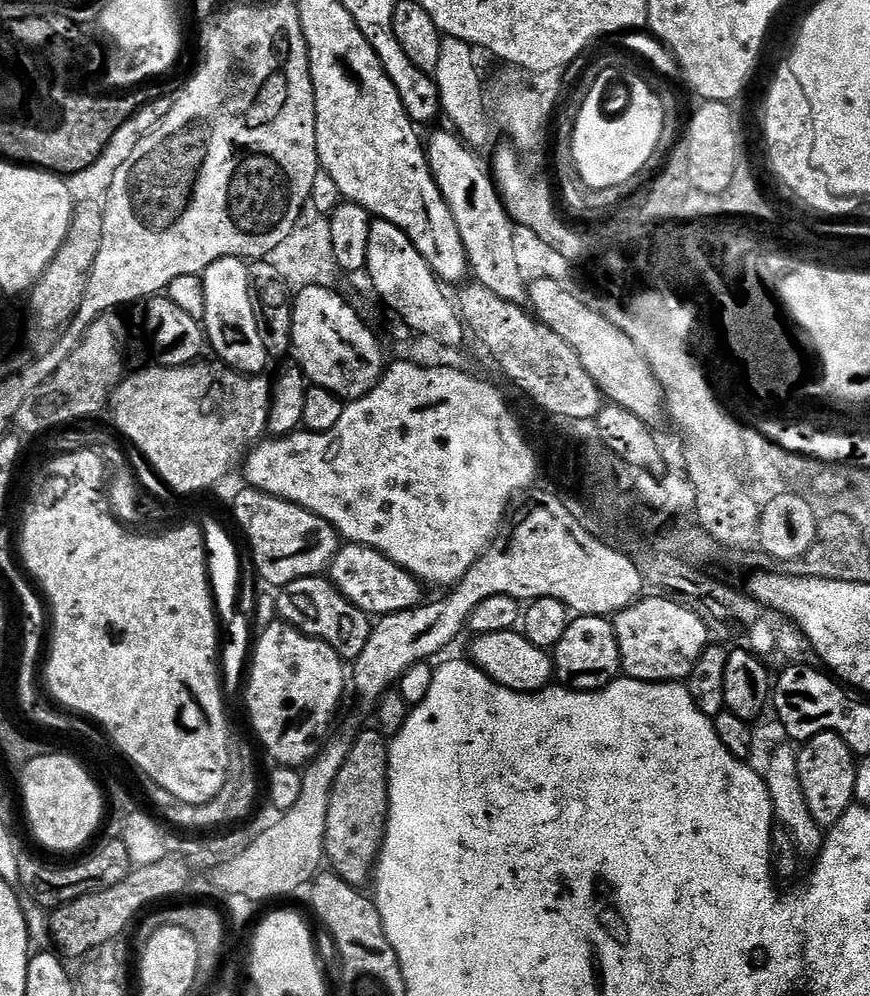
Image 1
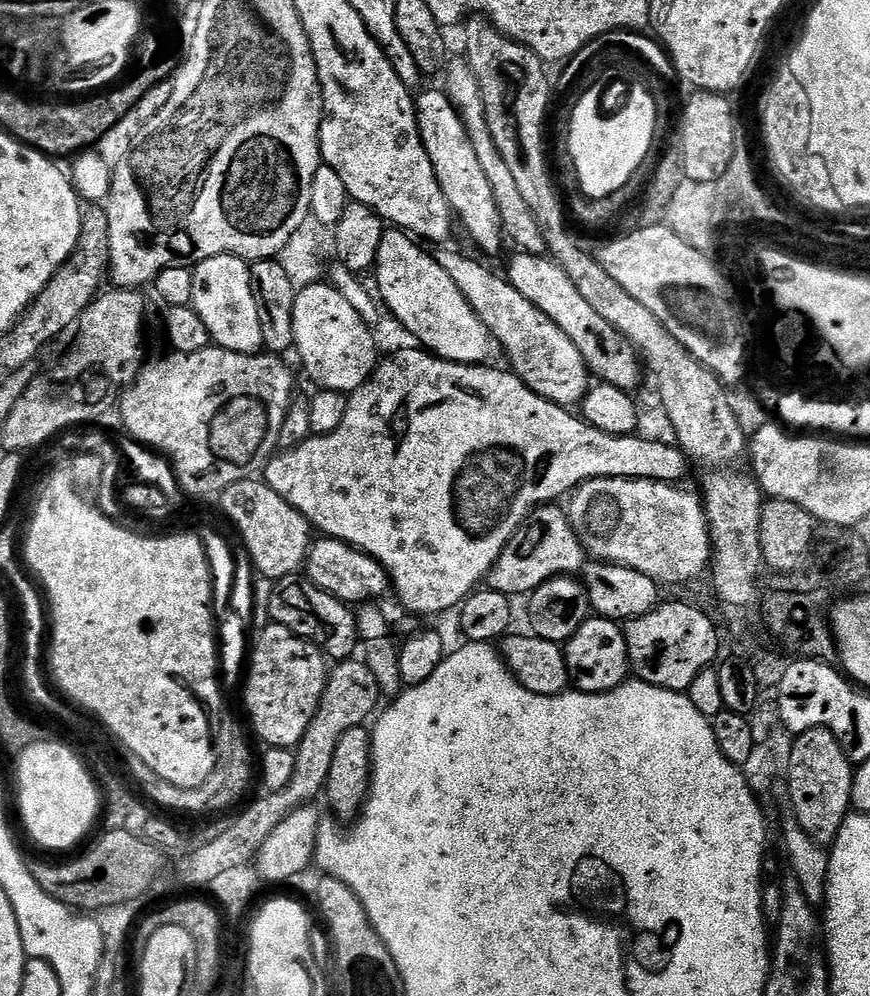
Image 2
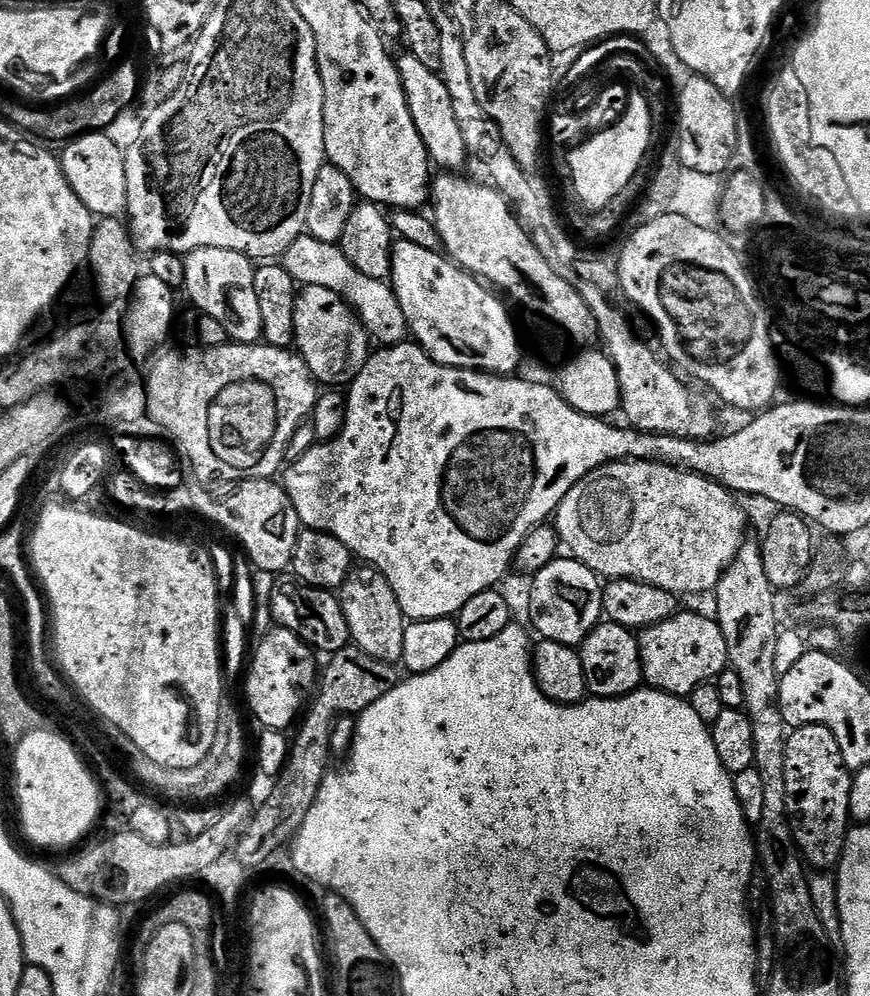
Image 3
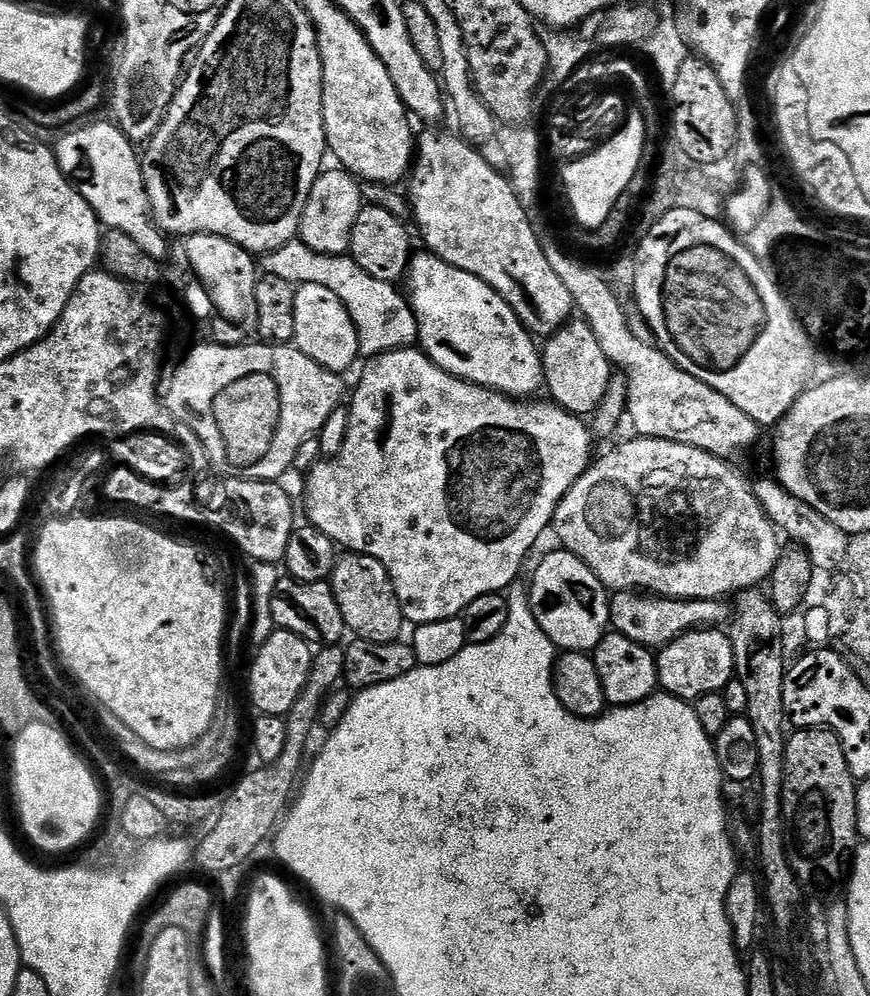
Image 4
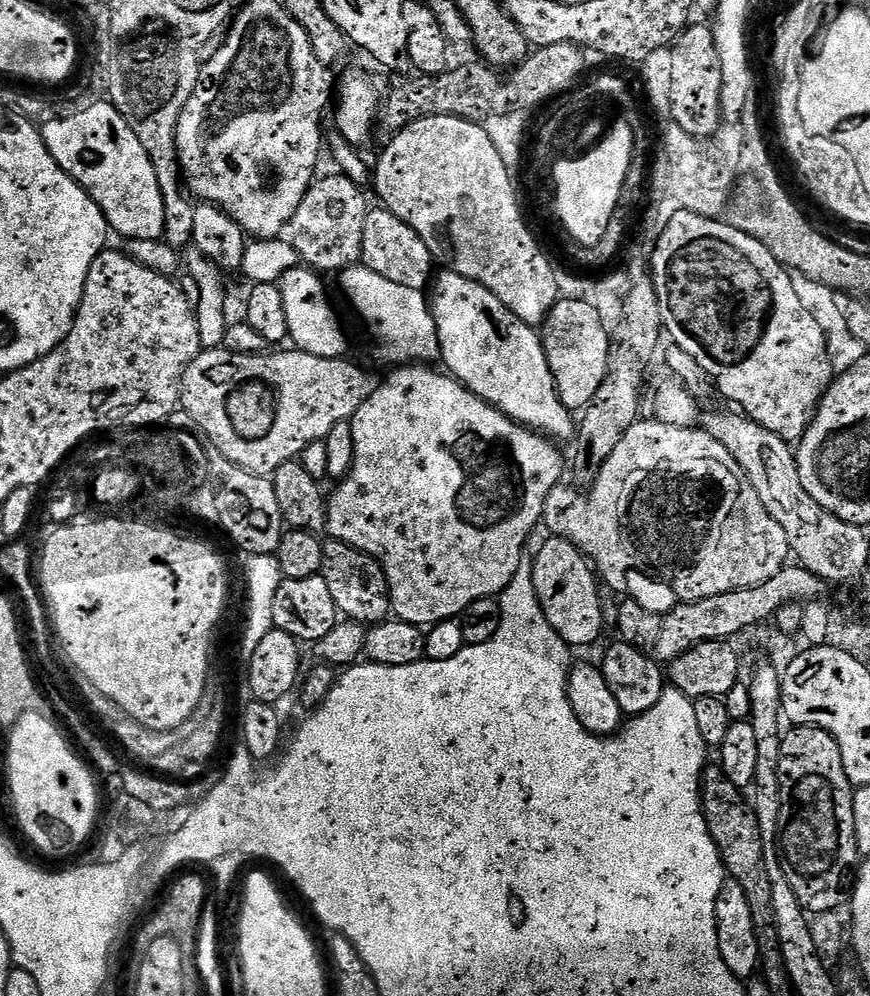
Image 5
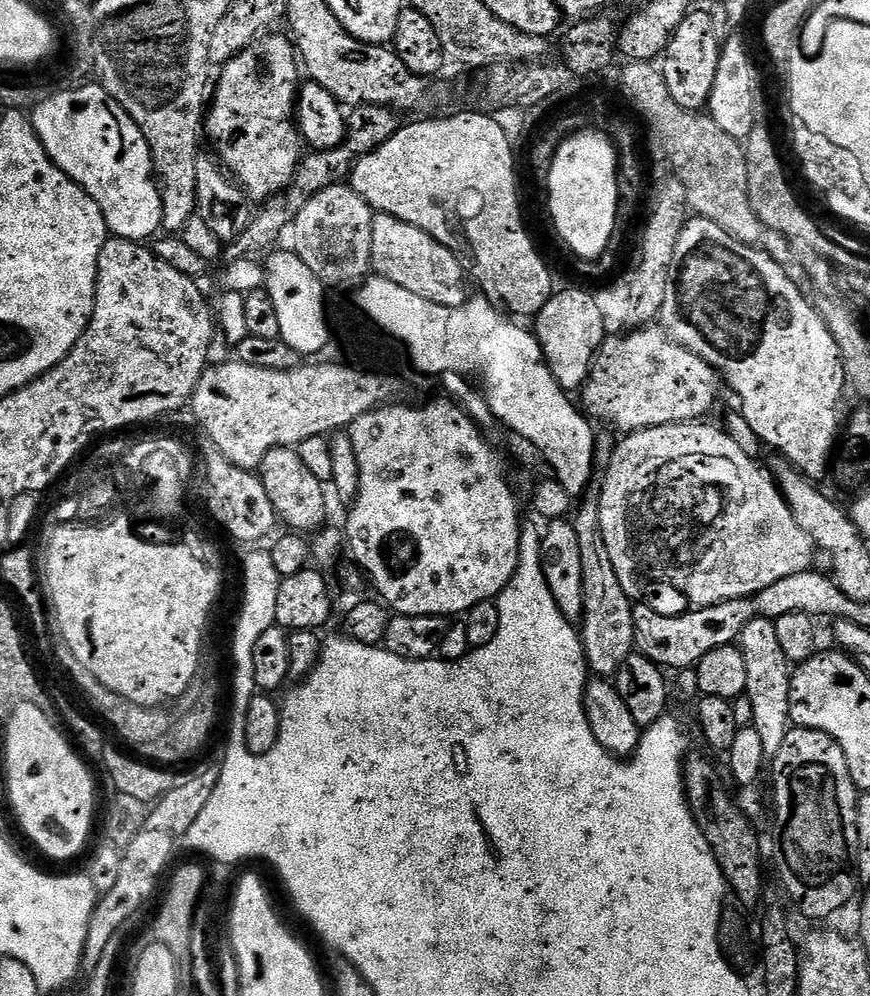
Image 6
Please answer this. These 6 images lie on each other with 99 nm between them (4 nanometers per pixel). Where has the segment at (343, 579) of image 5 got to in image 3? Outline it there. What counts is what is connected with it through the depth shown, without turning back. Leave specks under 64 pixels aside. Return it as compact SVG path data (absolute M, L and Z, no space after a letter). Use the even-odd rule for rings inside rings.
M371 566L359 568L349 575L338 592L347 625L350 627L351 641L370 657L395 665L401 661L407 619L404 611L398 606L393 587L385 576Z

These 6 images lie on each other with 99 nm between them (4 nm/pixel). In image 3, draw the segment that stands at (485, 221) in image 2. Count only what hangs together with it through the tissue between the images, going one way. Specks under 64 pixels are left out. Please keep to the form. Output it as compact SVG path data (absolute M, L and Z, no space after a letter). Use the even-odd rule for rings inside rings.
M404 54L398 60L400 78L406 102L410 106L410 118L414 118L414 126L418 126L418 134L428 151L428 159L440 170L460 170L470 157L466 150L466 142L462 139L462 130L458 127L458 118L454 118L454 105L450 102L450 90L446 90L446 82L439 72L429 70L418 58Z

